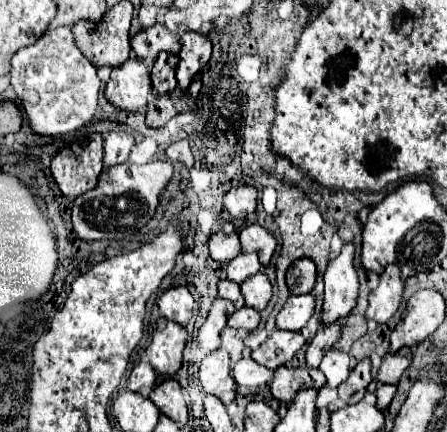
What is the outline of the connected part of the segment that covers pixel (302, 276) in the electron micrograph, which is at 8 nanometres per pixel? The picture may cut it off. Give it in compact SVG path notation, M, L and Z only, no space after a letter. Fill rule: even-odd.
M298 259L286 271L286 285L292 295L310 293L316 283L316 265L312 259Z

